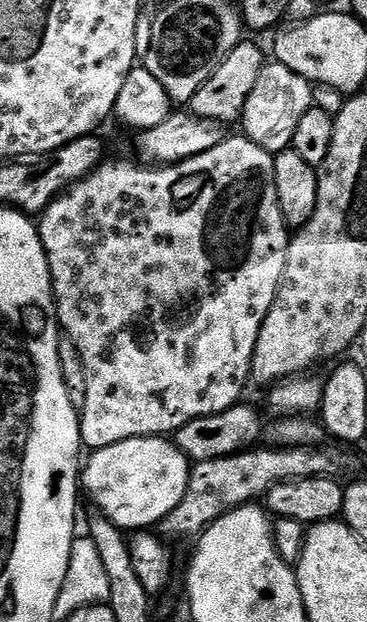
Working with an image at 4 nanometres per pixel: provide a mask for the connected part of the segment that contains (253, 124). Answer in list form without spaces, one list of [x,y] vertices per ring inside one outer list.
[[[276,61],[266,62],[261,70],[259,81],[255,81],[255,89],[251,89],[251,95],[247,97],[247,103],[243,105],[243,113],[239,120],[244,138],[250,139],[255,145],[259,145],[264,151],[276,153],[292,148],[295,128],[303,118],[303,113],[313,106],[313,87],[309,80],[299,77],[287,65]]]

